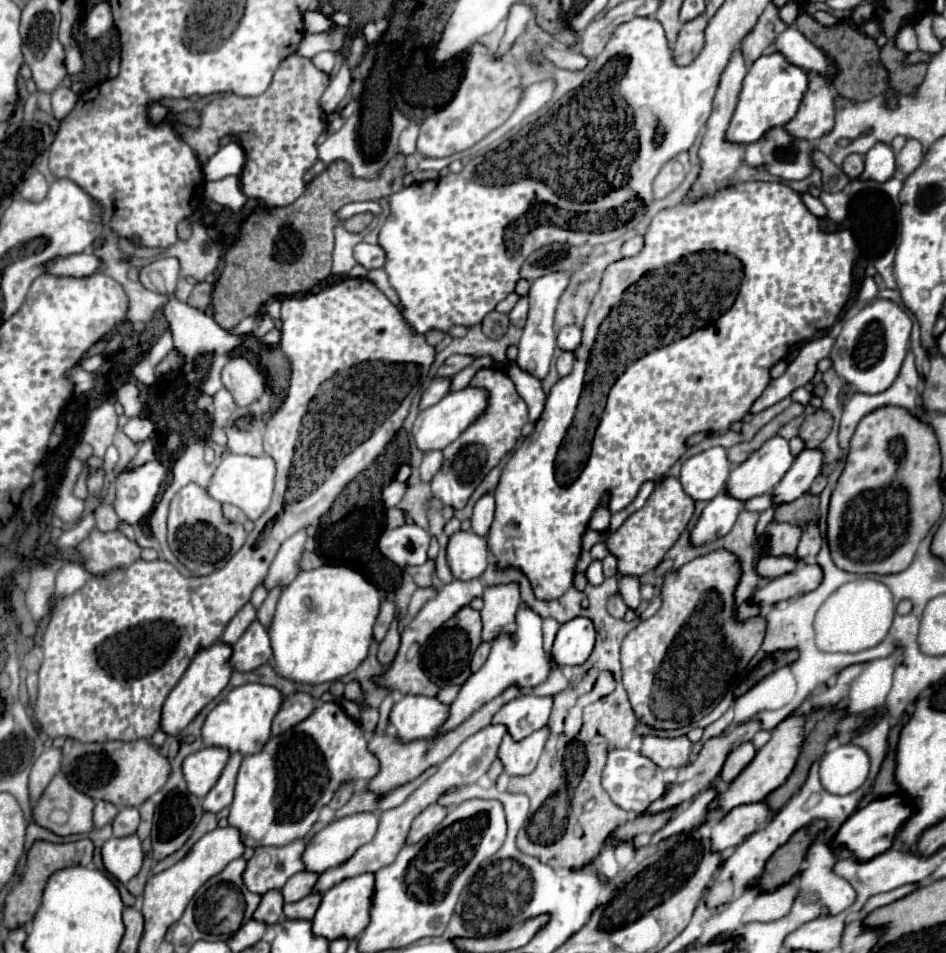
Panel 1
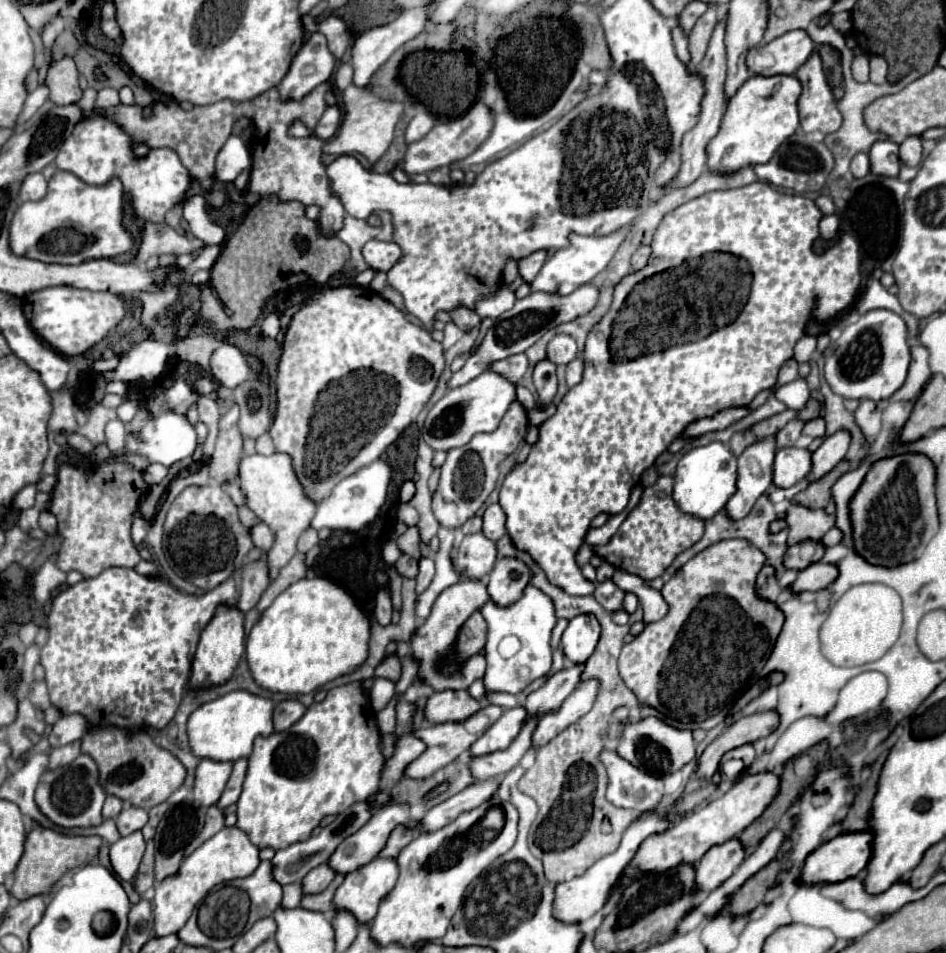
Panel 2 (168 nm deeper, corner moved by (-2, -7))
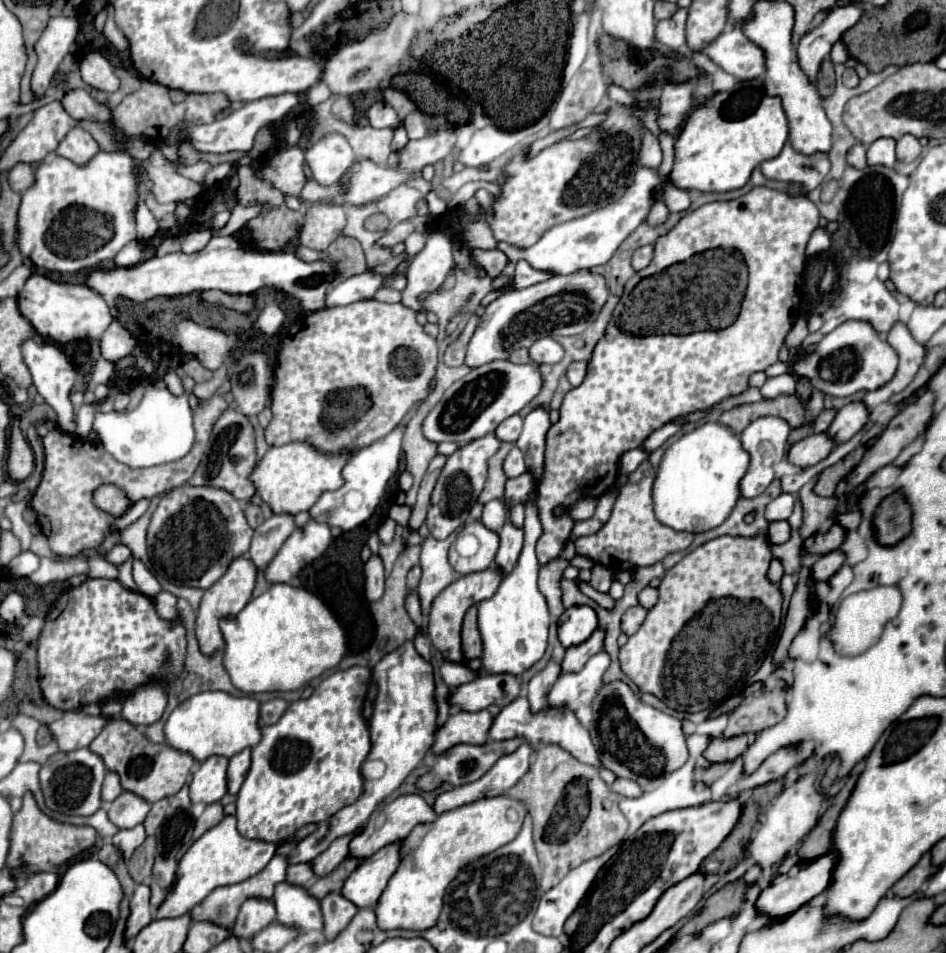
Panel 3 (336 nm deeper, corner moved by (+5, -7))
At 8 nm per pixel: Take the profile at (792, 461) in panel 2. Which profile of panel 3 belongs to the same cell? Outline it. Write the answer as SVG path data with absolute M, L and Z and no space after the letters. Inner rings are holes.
M812 433L800 443L792 445L788 453L788 461L798 467L812 467L818 461L826 459L834 449L834 439L828 433Z

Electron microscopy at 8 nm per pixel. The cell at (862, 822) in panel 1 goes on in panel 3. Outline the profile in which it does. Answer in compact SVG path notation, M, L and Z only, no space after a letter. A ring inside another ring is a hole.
M826 853L822 857L818 857L816 861L808 863L802 861L798 865L794 865L786 875L778 875L758 897L756 901L756 909L770 917L770 919L784 919L788 915L792 915L794 911L798 911L804 903L808 903L810 899L814 899L816 895L820 895L822 891L828 889L830 879L832 879L832 869L836 863L836 855L834 853Z

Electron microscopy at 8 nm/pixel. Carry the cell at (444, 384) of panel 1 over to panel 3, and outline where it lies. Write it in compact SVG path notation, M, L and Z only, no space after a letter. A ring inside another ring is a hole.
M580 269L570 275L554 275L544 283L508 291L506 295L496 297L480 317L480 323L468 343L466 365L480 367L496 359L508 359L512 351L530 347L542 337L580 335L596 321L606 299L608 287L604 277L588 269Z

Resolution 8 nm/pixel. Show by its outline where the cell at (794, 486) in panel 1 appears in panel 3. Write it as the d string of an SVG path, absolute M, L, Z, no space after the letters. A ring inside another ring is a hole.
M852 401L836 413L828 433L832 433L832 437L836 437L836 441L848 441L866 425L868 415L870 413L862 401Z

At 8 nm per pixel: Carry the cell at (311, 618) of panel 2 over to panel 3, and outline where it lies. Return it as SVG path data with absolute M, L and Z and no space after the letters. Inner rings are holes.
M276 583L262 595L252 597L234 619L222 617L220 629L226 643L222 657L224 669L228 671L232 685L242 693L302 689L308 681L322 675L326 669L336 667L346 653L346 635L332 613L328 613L328 607L318 597L312 597L312 593L306 589L286 583Z

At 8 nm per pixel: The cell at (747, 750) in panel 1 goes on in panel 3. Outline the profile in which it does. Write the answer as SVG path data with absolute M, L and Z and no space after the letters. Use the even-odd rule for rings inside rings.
M736 735L736 737L716 737L710 741L708 749L704 751L704 757L710 763L722 763L722 761L734 761L746 751L746 735Z

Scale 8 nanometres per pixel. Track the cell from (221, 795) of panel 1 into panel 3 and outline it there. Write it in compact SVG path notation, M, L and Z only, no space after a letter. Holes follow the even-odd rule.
M246 747L244 751L236 753L234 757L230 757L230 765L228 765L228 793L238 793L244 779L246 779L246 773L250 769L250 753L252 749Z

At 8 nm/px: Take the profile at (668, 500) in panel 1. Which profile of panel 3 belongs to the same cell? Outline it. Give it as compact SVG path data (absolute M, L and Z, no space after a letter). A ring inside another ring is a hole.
M646 459L640 463L640 467L628 475L628 481L620 487L612 487L612 491L618 491L612 515L608 523L594 535L580 537L574 541L576 553L590 557L594 563L604 565L610 571L628 571L634 567L648 567L654 565L656 561L662 561L666 555L684 551L690 547L694 535L692 533L680 533L674 529L668 529L666 525L660 525L654 517L652 509L652 485L654 485L656 471Z

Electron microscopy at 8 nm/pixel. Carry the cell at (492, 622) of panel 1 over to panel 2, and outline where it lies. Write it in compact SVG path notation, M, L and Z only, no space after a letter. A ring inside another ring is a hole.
M501 559L495 563L495 569L489 575L487 591L491 601L499 607L513 605L523 595L523 589L529 585L529 569L517 559Z

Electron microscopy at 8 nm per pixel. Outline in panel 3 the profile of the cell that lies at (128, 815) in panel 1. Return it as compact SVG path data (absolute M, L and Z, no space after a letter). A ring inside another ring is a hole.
M122 791L112 803L108 803L108 819L118 827L118 829L130 829L140 825L150 811L150 803L132 793L132 791Z

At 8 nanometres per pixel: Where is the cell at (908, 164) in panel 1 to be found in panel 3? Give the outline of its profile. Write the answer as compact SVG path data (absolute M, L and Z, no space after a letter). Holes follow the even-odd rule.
M904 135L902 139L898 139L896 143L896 157L902 163L912 163L914 159L918 159L922 153L922 145L916 137L912 135Z

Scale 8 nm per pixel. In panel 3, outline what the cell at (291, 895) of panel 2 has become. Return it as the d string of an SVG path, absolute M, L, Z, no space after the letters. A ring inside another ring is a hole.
M296 863L296 865L290 865L288 867L288 873L286 873L286 881L296 881L296 885L304 885L308 881L314 879L314 871L312 871L312 863Z

